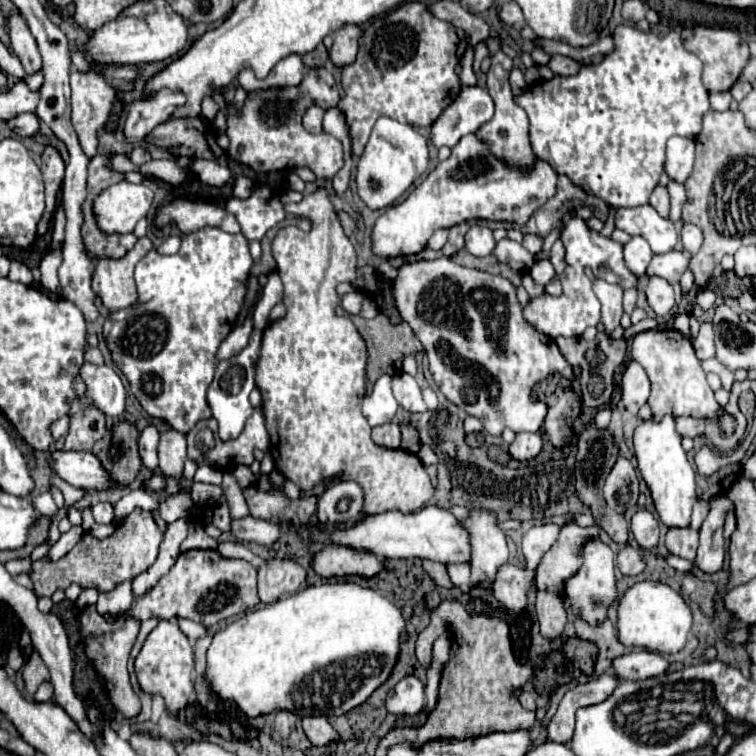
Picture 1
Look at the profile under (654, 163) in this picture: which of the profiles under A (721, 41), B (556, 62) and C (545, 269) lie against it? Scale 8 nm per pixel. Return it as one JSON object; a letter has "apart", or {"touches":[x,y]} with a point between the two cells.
{"A":{"touches":[697,58]},"B":{"touches":[569,75]},"C":"apart"}

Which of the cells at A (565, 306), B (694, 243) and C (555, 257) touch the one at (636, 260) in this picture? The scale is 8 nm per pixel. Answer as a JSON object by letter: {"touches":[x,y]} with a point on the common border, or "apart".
{"A":{"touches":[627,266]},"B":"apart","C":"apart"}

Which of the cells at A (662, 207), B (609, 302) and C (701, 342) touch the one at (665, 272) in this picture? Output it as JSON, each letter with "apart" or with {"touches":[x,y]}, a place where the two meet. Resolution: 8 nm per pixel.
{"A":"apart","B":"apart","C":"apart"}

